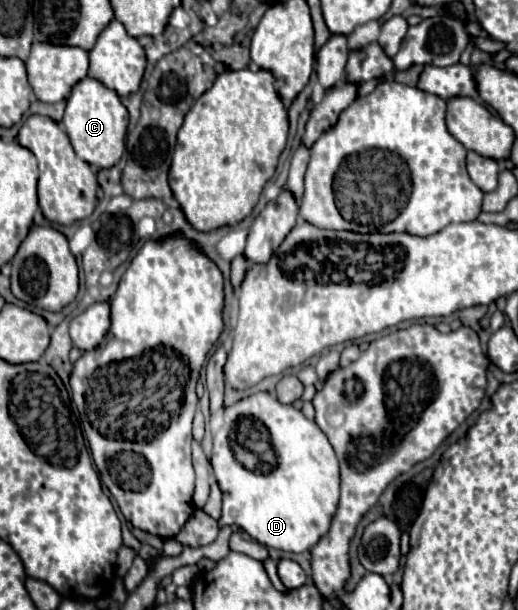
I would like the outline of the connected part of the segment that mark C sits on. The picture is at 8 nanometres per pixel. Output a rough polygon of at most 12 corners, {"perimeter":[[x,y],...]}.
{"perimeter":[[94,77],[72,89],[62,125],[74,153],[112,167],[128,111]]}

